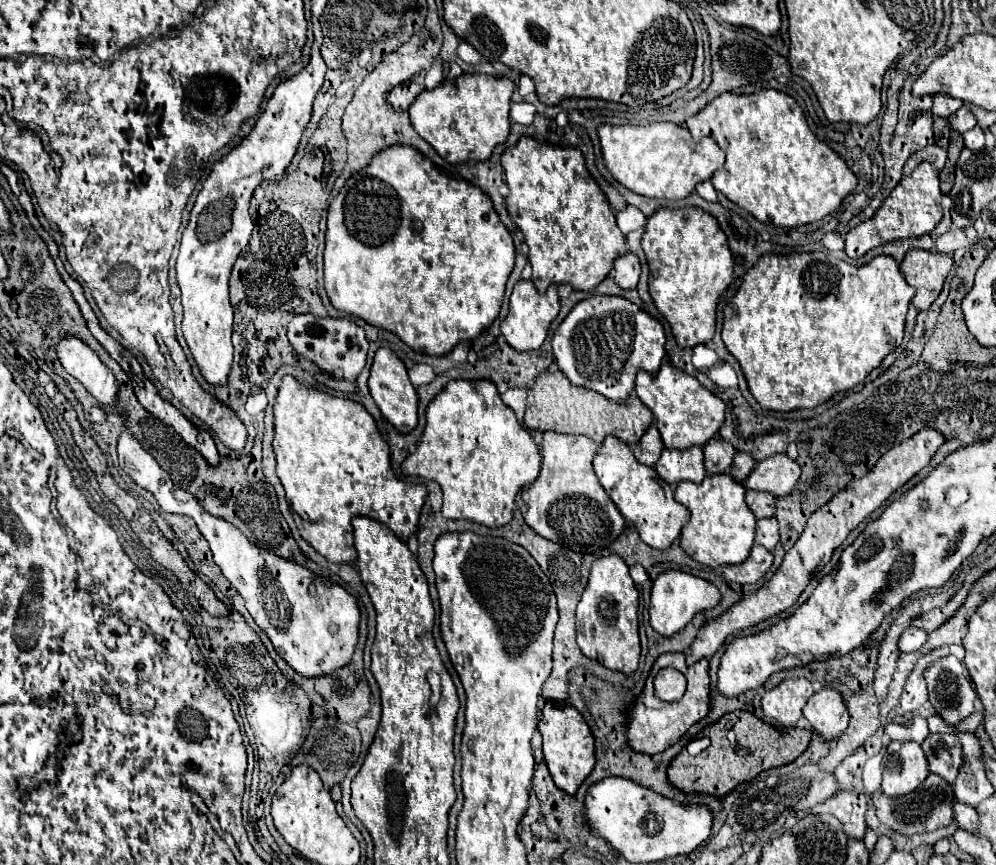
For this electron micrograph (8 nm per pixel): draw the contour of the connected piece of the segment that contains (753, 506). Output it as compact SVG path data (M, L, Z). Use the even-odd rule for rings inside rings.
M746 491L746 503L756 519L774 517L776 513L776 497L768 495L766 491Z

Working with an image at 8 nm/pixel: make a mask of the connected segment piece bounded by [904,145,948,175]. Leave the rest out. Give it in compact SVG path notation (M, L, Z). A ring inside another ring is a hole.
M928 145L928 147L916 151L916 155L912 155L912 157L906 161L906 165L904 165L904 175L910 175L910 171L912 171L916 165L920 165L922 161L932 163L932 167L934 167L936 171L940 171L940 169L944 167L944 163L946 163L946 155L948 155L946 149L942 149L942 147L938 147L938 145Z

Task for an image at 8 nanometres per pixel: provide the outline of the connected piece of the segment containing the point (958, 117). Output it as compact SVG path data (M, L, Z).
M966 105L960 107L954 115L950 115L948 121L950 121L950 127L956 129L958 133L966 133L976 125L976 117L972 115L972 111Z

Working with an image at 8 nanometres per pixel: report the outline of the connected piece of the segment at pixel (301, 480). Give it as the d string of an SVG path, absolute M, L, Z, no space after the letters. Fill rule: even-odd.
M286 375L274 401L272 447L278 461L276 473L284 485L296 527L300 535L328 561L352 563L356 559L356 549L352 543L352 525L350 525L350 519L356 515L372 517L388 525L402 541L406 541L410 535L416 533L418 515L428 491L420 483L404 483L394 475L390 467L388 443L380 437L374 419L360 403L352 399L326 395L314 387L304 387L296 377Z

